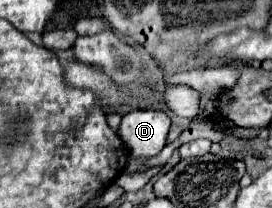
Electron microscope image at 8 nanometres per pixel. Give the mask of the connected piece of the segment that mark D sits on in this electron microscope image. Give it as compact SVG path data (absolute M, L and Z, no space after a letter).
M131 110L121 118L119 136L133 156L157 156L171 126L171 118L159 110Z

